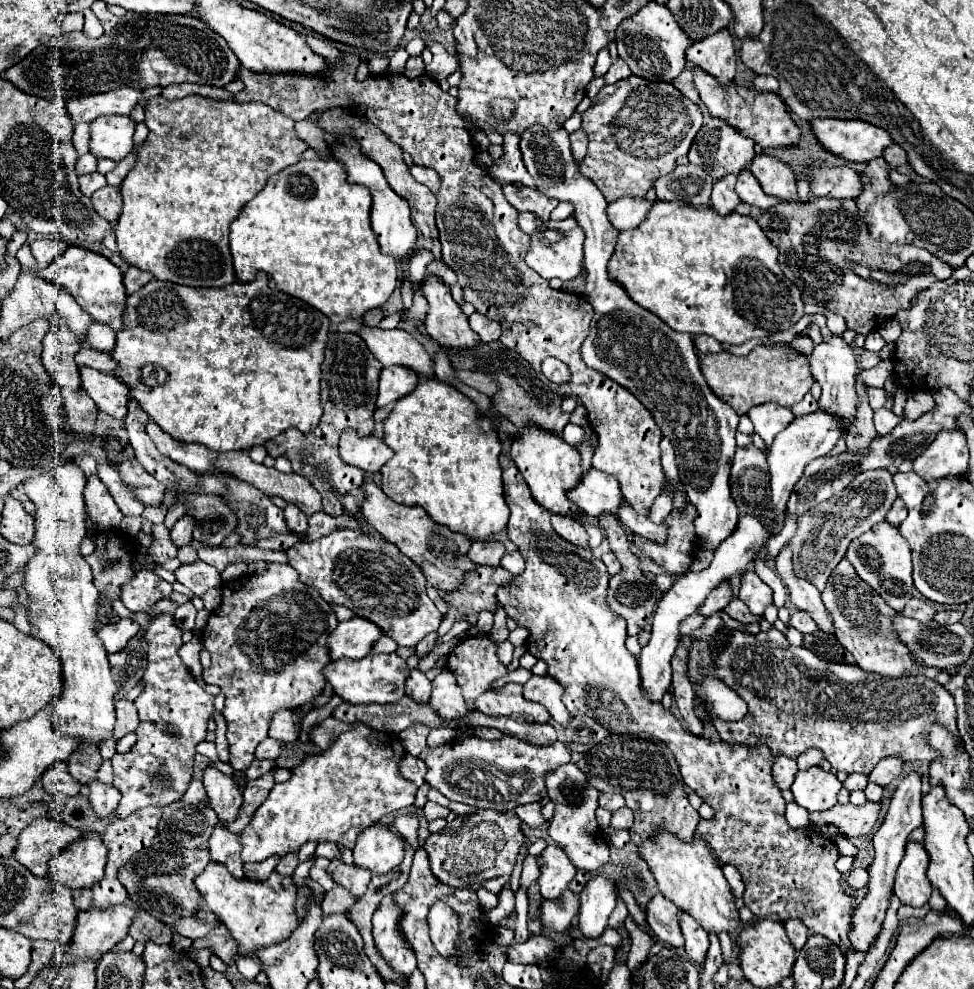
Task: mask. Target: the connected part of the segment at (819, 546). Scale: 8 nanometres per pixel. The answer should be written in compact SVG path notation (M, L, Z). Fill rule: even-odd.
M868 470L862 472L856 482L852 482L840 494L832 496L818 508L812 508L810 512L798 516L798 530L788 542L792 550L794 574L812 582L818 590L824 590L832 570L844 558L850 542L868 532L874 524L882 522L896 496L898 494L892 482L892 474L888 470Z

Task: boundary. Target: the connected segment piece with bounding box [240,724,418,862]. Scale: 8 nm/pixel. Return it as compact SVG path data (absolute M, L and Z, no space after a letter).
M354 724L354 728L336 738L330 750L320 752L318 756L306 758L300 768L292 770L292 778L286 782L274 784L268 798L258 806L250 824L240 834L242 862L262 862L270 856L286 856L298 852L306 842L334 842L344 848L354 848L358 834L380 820L384 814L408 808L414 804L416 786L404 780L398 774L398 762L404 756L404 748L396 734L386 734L372 730L364 724Z

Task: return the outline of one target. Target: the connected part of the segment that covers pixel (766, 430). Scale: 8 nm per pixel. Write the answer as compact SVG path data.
M768 402L768 404L762 404L762 406L750 408L748 418L752 420L756 434L766 442L766 448L770 448L774 436L778 432L782 432L794 420L794 414L792 414L790 408Z

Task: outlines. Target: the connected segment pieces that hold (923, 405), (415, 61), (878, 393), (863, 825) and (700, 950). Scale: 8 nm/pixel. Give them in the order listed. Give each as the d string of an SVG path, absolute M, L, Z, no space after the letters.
M912 392L912 394L908 394L904 416L908 420L918 420L918 416L930 412L934 406L936 406L936 402L930 392Z
M421 56L409 57L405 66L404 75L410 79L422 76L425 73L425 64Z
M866 388L866 396L868 396L868 404L872 410L878 410L884 406L886 398L888 398L888 392L882 390L882 388Z
M866 802L862 806L854 804L836 804L826 812L810 814L812 824L834 824L846 838L868 834L878 820L880 804Z
M682 912L678 916L680 920L680 928L682 928L682 934L684 934L684 950L686 954L698 962L698 964L704 964L704 958L706 958L706 952L708 952L708 932L688 914L688 912Z

